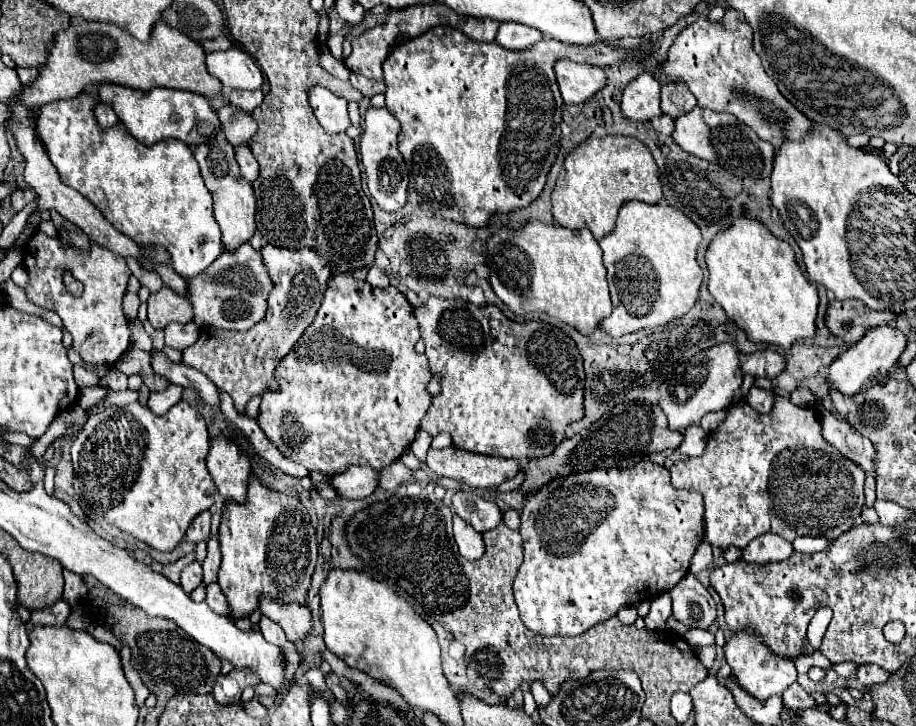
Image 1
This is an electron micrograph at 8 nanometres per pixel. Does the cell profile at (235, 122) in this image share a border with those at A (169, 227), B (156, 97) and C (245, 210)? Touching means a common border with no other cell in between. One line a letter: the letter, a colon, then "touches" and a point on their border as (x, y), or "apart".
A: apart
B: touches (219, 119)
C: touches (228, 141)

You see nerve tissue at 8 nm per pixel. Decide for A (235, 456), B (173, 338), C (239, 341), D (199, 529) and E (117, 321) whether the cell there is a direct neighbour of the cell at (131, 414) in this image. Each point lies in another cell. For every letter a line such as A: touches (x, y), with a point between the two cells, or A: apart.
A: touches (207, 467)
B: apart
C: apart
D: touches (193, 519)
E: apart

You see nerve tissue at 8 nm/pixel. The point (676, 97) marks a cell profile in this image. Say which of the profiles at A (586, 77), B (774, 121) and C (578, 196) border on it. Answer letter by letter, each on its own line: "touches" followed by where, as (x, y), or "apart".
A: apart
B: touches (686, 85)
C: apart

